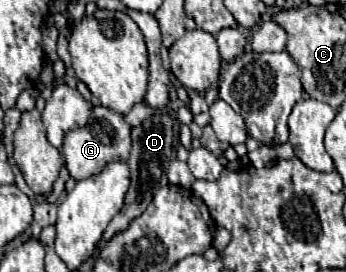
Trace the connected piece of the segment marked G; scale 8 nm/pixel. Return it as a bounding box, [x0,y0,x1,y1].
[63,106,131,180]

